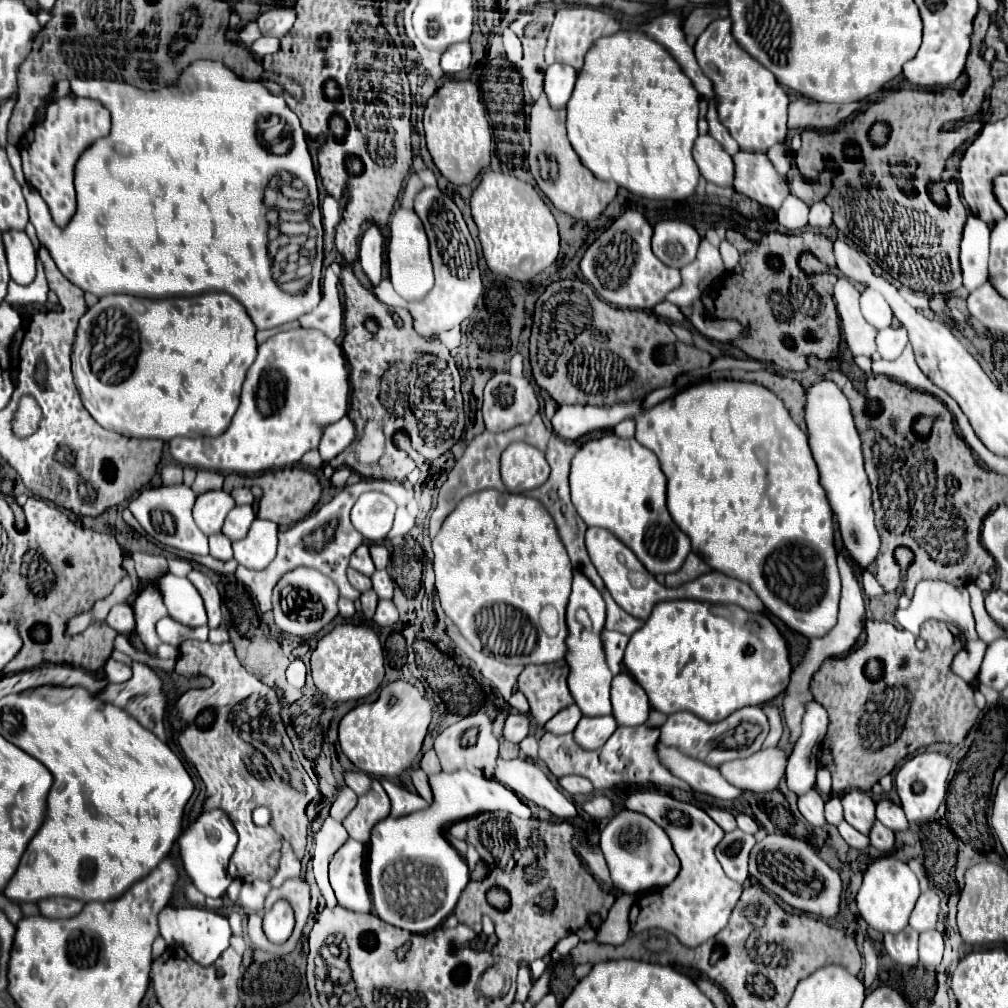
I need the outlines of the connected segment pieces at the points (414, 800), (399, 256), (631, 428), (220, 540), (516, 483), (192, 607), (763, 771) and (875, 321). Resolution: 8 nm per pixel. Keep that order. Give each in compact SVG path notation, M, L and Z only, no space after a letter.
M381 780L381 786L385 788L387 796L391 798L391 816L399 818L399 816L407 816L411 812L419 812L419 810L427 808L427 802L419 794L399 788L389 780Z
M399 206L391 218L389 218L389 246L387 246L387 256L389 256L389 280L395 288L395 292L409 300L417 302L423 300L431 288L433 288L433 268L431 268L431 258L429 258L429 242L427 234L423 228L423 222L419 216L409 210Z
M627 418L623 422L619 422L613 432L619 436L619 438L633 438L635 436L635 420L633 418Z
M213 534L209 538L209 548L211 548L211 556L221 560L221 562L227 562L233 558L233 550L231 550L231 540L227 540L225 534Z
M525 442L511 444L501 456L501 478L509 492L521 494L539 488L550 474L543 452Z
M165 574L159 580L159 590L165 598L165 606L171 618L191 628L207 626L207 612L203 598L187 578Z
M769 748L759 750L755 756L749 756L747 760L725 762L723 766L719 766L719 772L729 784L737 788L751 792L771 792L777 788L785 764L785 752L779 748Z
M865 288L861 294L861 312L865 320L871 322L871 326L875 326L877 330L889 328L893 322L893 312L885 302L885 298L879 292L869 288Z

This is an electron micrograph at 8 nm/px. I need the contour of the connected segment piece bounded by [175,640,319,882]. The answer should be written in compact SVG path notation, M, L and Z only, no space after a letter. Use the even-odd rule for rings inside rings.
M187 640L181 646L177 666L175 670L183 676L197 676L205 674L213 680L211 688L203 690L187 690L179 700L177 700L177 712L181 720L187 722L185 730L179 734L177 742L189 762L197 768L199 776L203 778L207 786L207 798L203 802L205 810L221 808L227 812L231 818L237 834L239 834L239 844L235 854L231 856L231 862L237 868L237 878L243 882L253 882L255 878L261 880L271 880L275 874L275 868L269 866L269 856L273 852L281 850L281 840L285 838L295 856L301 860L305 854L307 846L307 830L309 830L309 820L305 814L307 804L319 794L317 786L313 782L301 780L291 786L273 766L269 760L265 760L265 754L255 750L251 742L245 742L241 734L235 730L237 728L237 714L233 710L233 722L231 722L231 708L237 704L245 702L251 694L253 702L257 700L267 700L265 684L251 676L239 658L235 656L233 644L223 642L223 644L211 644L211 642L197 642L197 640ZM257 806L267 806L271 810L271 822L265 828L259 828L253 824L251 814Z

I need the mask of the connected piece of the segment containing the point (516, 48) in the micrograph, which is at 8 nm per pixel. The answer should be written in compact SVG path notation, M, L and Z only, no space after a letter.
M506 28L503 31L502 39L504 43L504 49L506 54L506 59L511 62L511 64L517 64L523 57L523 50L521 41L510 29Z

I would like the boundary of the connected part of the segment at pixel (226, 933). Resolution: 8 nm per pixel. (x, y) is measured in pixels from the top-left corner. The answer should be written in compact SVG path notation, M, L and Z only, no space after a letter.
M167 905L159 913L158 926L160 935L165 938L169 948L181 946L201 966L211 966L229 948L231 928L227 918L207 908L197 906L175 908Z

